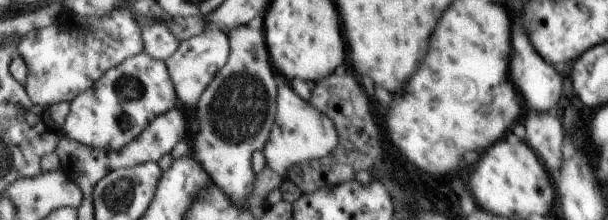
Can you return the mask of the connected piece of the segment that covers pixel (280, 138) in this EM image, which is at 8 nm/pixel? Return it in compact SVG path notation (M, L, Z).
M275 72L274 77L276 82L279 82L276 119L262 151L267 161L266 166L274 170L282 180L286 180L285 176L292 166L329 156L337 146L337 134L335 134L335 123L331 122L331 117L327 118L309 101L300 98L283 75L277 76Z

